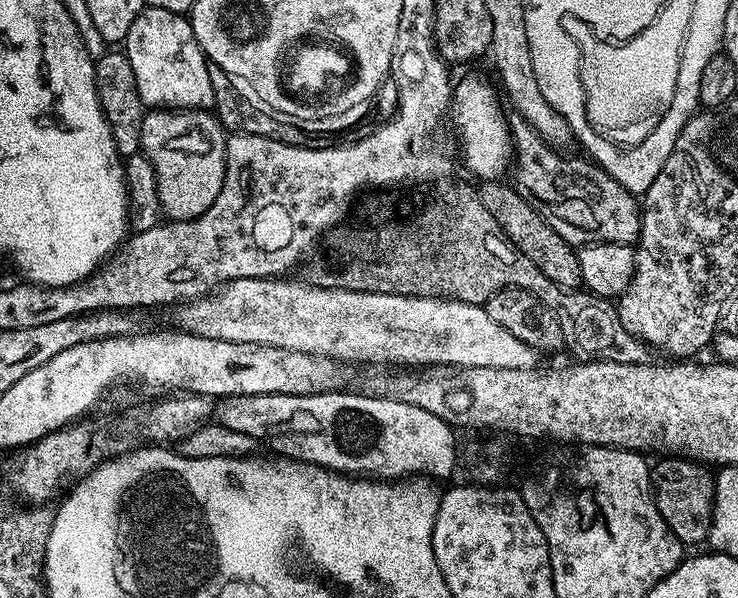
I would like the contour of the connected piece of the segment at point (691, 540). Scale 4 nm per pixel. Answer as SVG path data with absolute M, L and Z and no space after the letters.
M660 458L650 468L652 496L672 533L686 546L703 545L712 525L712 501L716 498L713 473L703 463L687 458Z

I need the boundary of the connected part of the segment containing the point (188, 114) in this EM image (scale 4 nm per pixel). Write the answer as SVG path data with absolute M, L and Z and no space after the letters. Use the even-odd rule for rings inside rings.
M148 110L144 113L140 152L154 166L157 200L161 213L169 221L198 218L214 206L214 198L218 198L222 190L226 132L217 124L217 117L208 110ZM199 124L204 128L216 127L212 140L196 129Z

